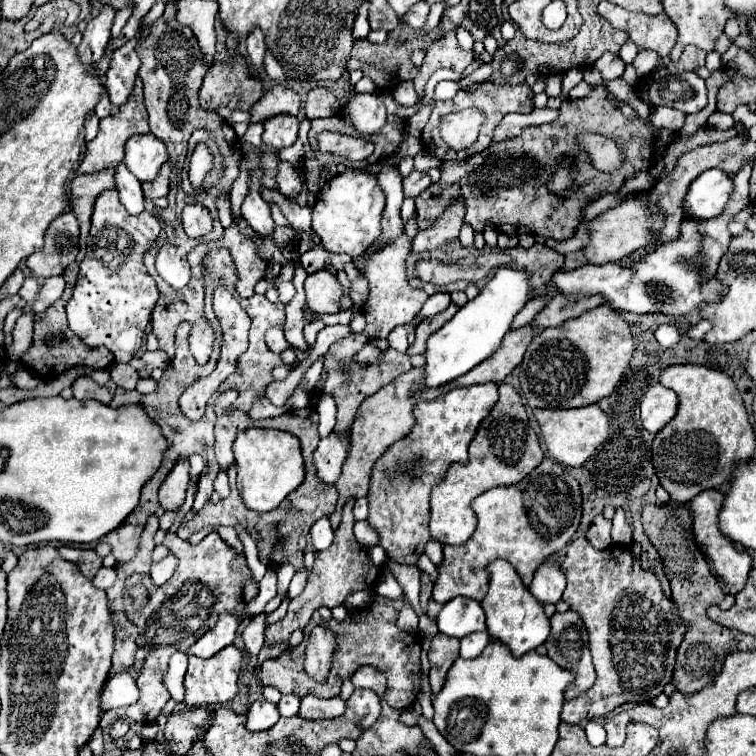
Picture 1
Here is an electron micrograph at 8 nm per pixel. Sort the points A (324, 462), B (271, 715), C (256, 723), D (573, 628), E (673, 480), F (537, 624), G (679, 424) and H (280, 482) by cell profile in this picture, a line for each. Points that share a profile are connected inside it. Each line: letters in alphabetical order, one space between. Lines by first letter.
A
B C
D
E G
F
H

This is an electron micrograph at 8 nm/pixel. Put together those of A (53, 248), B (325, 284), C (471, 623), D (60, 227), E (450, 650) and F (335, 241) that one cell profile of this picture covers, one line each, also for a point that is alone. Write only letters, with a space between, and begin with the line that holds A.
A D
B
C
E
F

